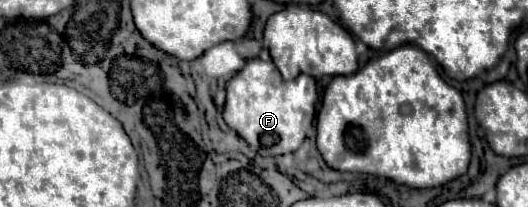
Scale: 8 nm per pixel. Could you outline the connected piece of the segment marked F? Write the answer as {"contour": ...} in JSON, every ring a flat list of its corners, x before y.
{"contour":[[248,59,244,69,238,71,226,87,226,107,224,107,224,121,228,127,232,127,242,139,248,141,252,149,256,149,260,155,286,155,294,153,302,141,306,139,306,131,314,121,316,115,316,103,318,103,318,87,316,81,310,75,300,75,292,81,284,81,280,77,280,71,274,63,266,63,262,59]]}

